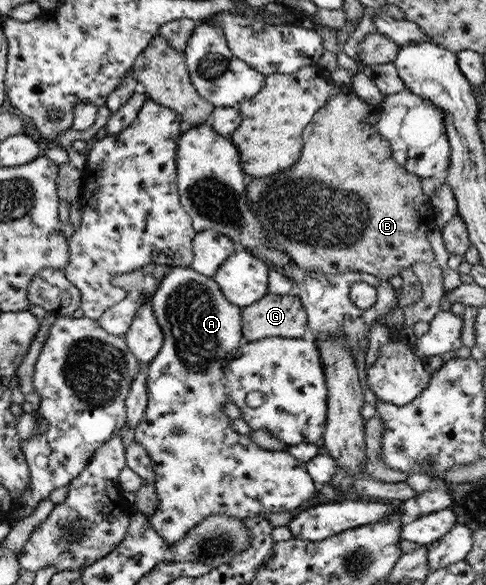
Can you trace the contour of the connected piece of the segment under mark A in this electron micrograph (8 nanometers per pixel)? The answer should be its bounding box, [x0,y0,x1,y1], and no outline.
[133,267,318,545]

